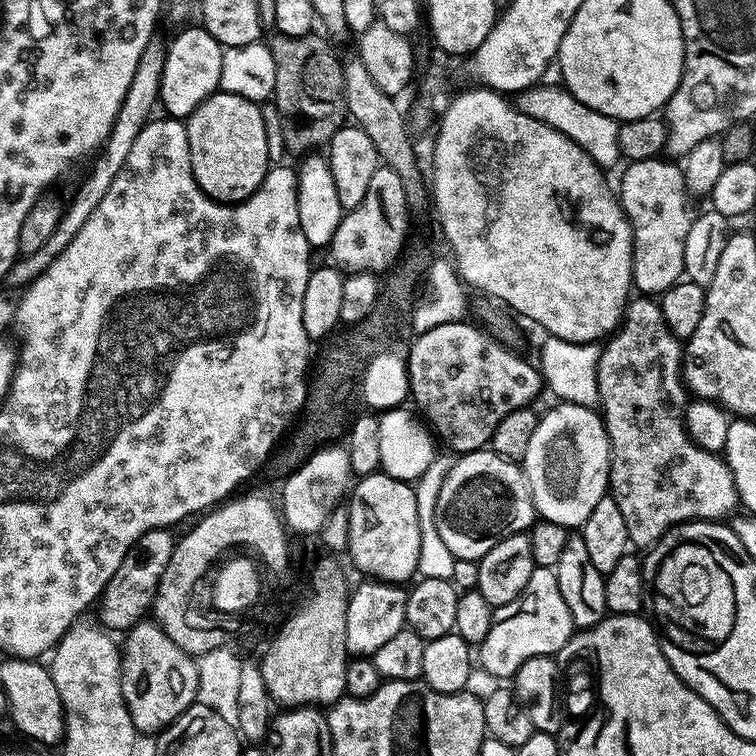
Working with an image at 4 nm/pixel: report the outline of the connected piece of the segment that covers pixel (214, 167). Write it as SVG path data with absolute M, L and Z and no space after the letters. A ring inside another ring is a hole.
M215 91L212 95L206 97L202 103L193 110L191 116L187 117L188 125L188 141L190 142L190 166L194 178L198 182L198 186L214 201L221 204L239 204L248 200L253 194L259 190L264 183L264 175L268 173L270 161L268 161L268 128L264 125L264 116L260 113L261 105L254 100L247 100L238 94L230 94L229 92Z

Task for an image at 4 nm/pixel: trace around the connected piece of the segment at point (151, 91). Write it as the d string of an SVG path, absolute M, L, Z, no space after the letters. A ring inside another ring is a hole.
M154 36L147 43L146 50L139 59L138 68L134 72L134 79L130 84L130 90L118 110L114 126L111 132L108 133L108 139L103 145L102 153L104 152L104 157L97 162L96 169L92 172L92 177L85 182L80 193L76 196L76 201L69 208L68 213L65 216L63 213L57 219L54 234L50 234L50 238L46 238L46 242L42 242L42 246L38 246L38 250L23 253L17 259L16 265L8 271L6 277L7 283L12 283L17 290L31 284L33 280L37 280L47 270L50 262L76 237L78 230L82 230L86 218L90 218L90 214L98 206L98 202L102 202L106 190L110 190L110 182L114 182L114 178L119 174L120 169L123 168L126 158L130 154L130 146L134 146L134 138L138 138L138 134L144 129L145 124L148 123L150 117L153 115L152 107L157 107L160 98L161 76L165 70L167 53L167 45L165 41L162 42L160 40L160 37Z

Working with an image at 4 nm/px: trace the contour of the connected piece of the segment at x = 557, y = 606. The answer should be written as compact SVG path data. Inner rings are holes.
M535 568L526 582L526 590L514 602L495 609L490 634L478 645L478 664L492 676L515 677L516 672L530 658L555 657L574 634L572 615L558 590L558 578L550 568Z

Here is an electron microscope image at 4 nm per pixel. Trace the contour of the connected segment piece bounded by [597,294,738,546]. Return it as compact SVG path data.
M644 294L629 299L620 327L603 345L597 368L597 383L600 386L599 401L601 407L604 406L604 429L608 431L608 441L612 443L612 461L608 471L610 495L614 502L618 502L622 518L626 518L628 538L633 545L650 546L668 529L677 524L687 524L689 520L717 521L726 512L731 513L732 506L738 502L732 472L727 464L717 453L699 448L681 422L681 372L682 344L665 326L659 303Z

